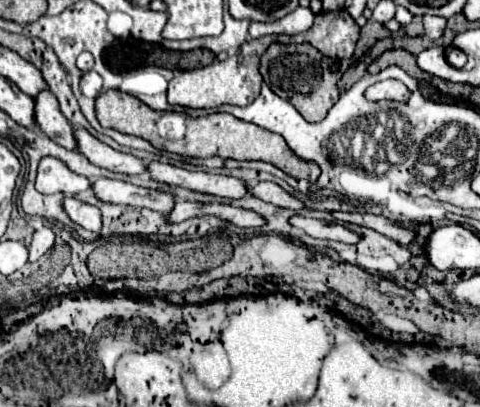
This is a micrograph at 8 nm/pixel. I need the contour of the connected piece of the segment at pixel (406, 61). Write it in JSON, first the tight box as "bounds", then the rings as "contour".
{"bounds":[369,50,417,76],"contour":[[[387,50],[387,52],[383,52],[371,66],[369,66],[369,72],[379,72],[379,70],[383,70],[383,68],[387,68],[387,66],[391,66],[391,64],[395,64],[395,66],[401,66],[409,76],[417,76],[417,72],[413,70],[413,64],[415,64],[415,56],[413,54],[409,54],[407,50]]]}

